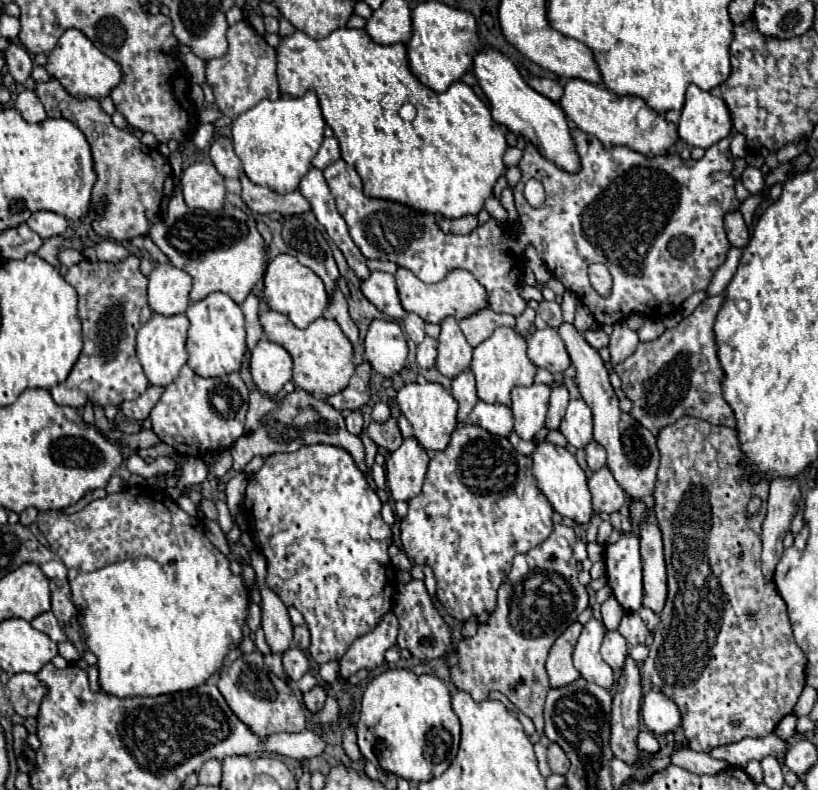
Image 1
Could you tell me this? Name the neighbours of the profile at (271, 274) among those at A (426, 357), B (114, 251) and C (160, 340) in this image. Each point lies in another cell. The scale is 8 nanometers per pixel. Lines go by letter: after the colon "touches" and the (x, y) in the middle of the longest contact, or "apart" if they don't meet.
A: apart
B: apart
C: apart

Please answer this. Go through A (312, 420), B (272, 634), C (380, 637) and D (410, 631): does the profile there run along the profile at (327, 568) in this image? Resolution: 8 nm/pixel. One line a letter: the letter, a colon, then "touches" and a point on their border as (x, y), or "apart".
A: touches (327, 444)
B: touches (274, 591)
C: touches (364, 634)
D: touches (393, 596)

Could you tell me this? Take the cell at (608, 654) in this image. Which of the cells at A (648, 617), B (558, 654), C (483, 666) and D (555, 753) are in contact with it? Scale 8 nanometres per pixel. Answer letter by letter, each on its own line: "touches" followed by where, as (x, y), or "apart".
A: apart
B: apart
C: apart
D: apart

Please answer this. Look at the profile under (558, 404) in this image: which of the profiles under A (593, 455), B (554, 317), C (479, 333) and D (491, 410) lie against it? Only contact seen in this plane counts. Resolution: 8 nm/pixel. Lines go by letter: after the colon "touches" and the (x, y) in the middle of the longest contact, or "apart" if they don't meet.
A: apart
B: apart
C: apart
D: apart

